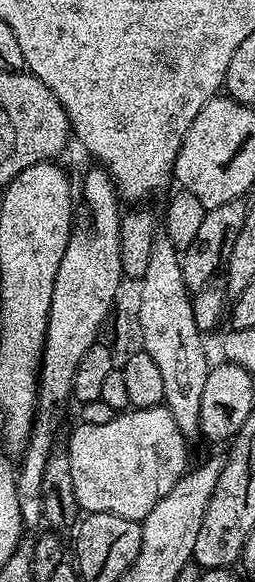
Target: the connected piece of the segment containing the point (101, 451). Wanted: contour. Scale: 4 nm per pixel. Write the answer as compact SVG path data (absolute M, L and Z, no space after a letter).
M165 406L127 410L114 415L112 422L79 423L77 427L64 450L72 466L76 502L83 513L111 512L140 522L188 470L188 438Z

